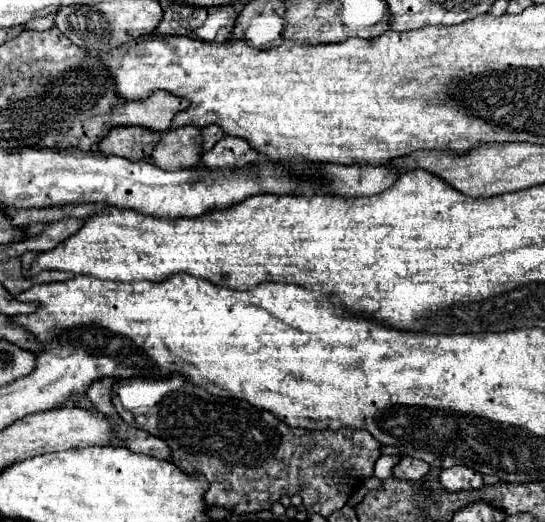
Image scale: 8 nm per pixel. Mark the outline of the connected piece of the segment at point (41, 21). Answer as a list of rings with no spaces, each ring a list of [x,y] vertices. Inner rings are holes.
[[[55,16],[33,18],[33,20],[29,20],[23,28],[25,28],[25,30],[47,30],[47,28],[53,28],[53,18],[55,18]]]

